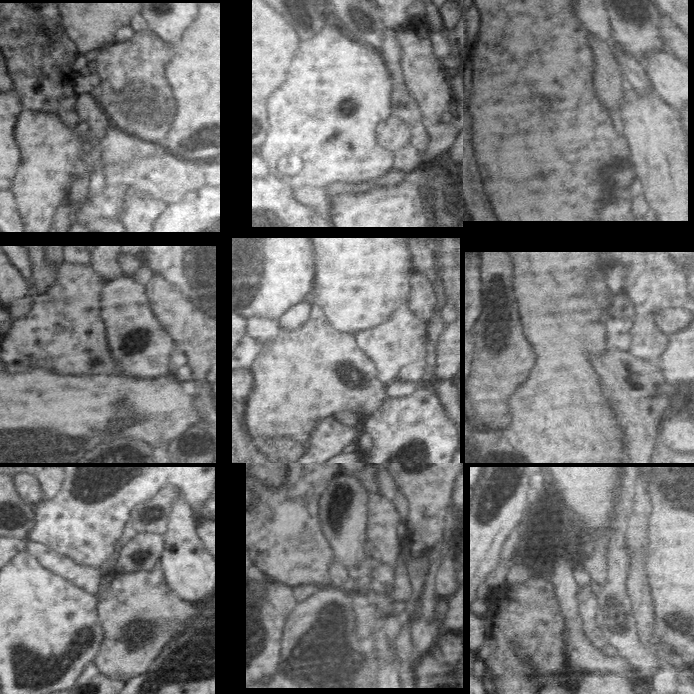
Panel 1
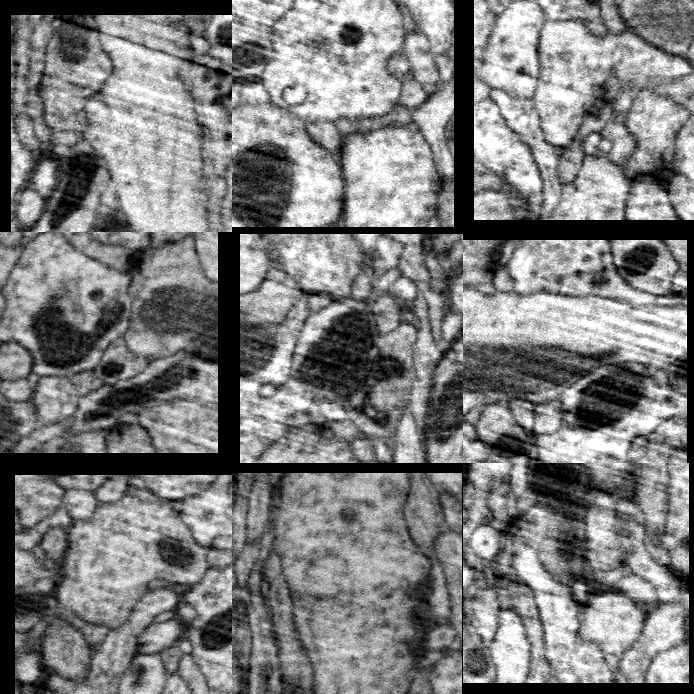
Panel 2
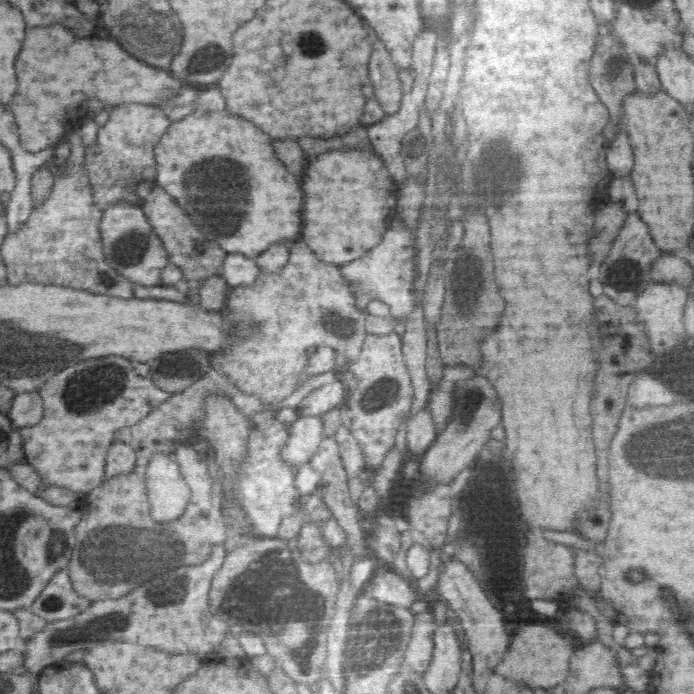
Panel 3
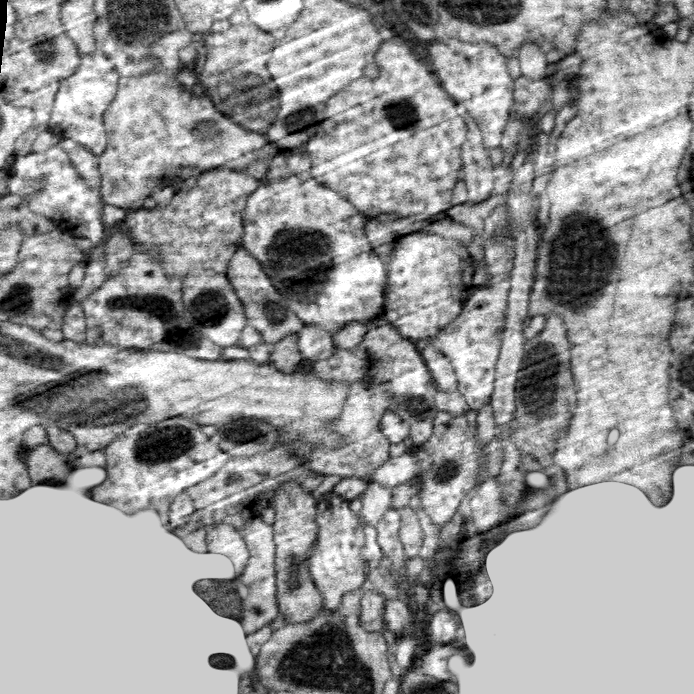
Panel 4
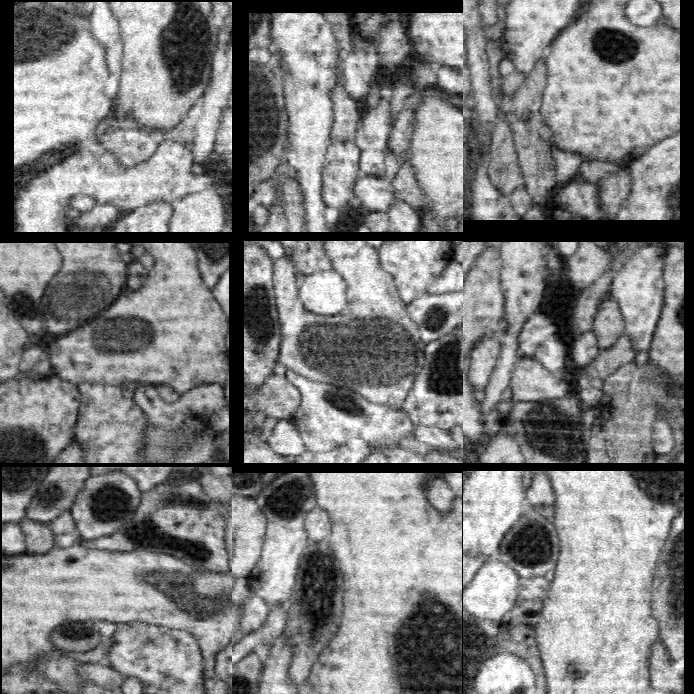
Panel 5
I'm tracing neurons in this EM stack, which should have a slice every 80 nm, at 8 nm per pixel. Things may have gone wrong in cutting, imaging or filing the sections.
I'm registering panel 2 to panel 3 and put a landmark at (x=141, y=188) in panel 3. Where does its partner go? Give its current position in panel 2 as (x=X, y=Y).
(x=668, y=178)

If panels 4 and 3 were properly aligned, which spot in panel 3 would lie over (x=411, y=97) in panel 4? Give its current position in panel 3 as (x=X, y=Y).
(x=318, y=24)

